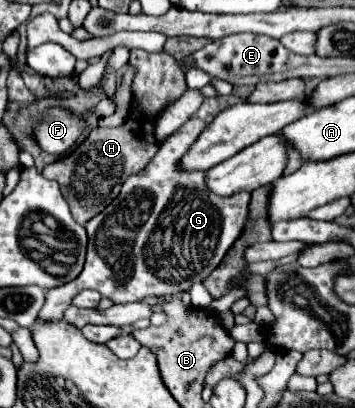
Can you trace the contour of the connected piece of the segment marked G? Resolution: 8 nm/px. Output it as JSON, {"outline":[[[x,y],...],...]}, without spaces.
{"outline":[[[200,118],[186,120],[172,136],[160,142],[160,148],[152,162],[140,172],[130,176],[118,194],[118,198],[108,204],[98,216],[86,222],[88,232],[88,254],[82,274],[58,288],[46,290],[46,302],[38,314],[40,322],[58,322],[64,314],[64,308],[70,306],[72,298],[80,290],[98,290],[102,296],[112,298],[116,304],[138,302],[146,296],[172,296],[188,290],[194,282],[202,282],[226,256],[232,242],[240,238],[246,220],[248,220],[248,202],[250,194],[232,194],[228,198],[220,198],[212,194],[204,182],[204,170],[182,170],[180,160],[190,150],[192,142],[208,128],[208,124]]]}

